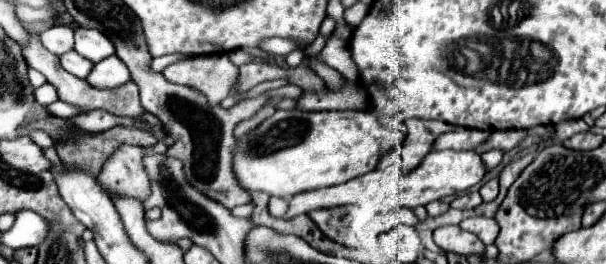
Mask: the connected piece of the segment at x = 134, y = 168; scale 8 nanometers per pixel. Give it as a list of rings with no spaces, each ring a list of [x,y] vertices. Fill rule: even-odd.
[[[120,146],[116,150],[116,154],[112,154],[110,160],[104,164],[100,176],[96,178],[100,188],[110,198],[116,198],[116,194],[128,194],[128,196],[140,198],[140,202],[144,202],[150,194],[148,172],[144,170],[144,154],[148,154],[148,152],[150,150],[146,150],[146,148]],[[108,166],[124,166],[124,168],[108,168]]]

